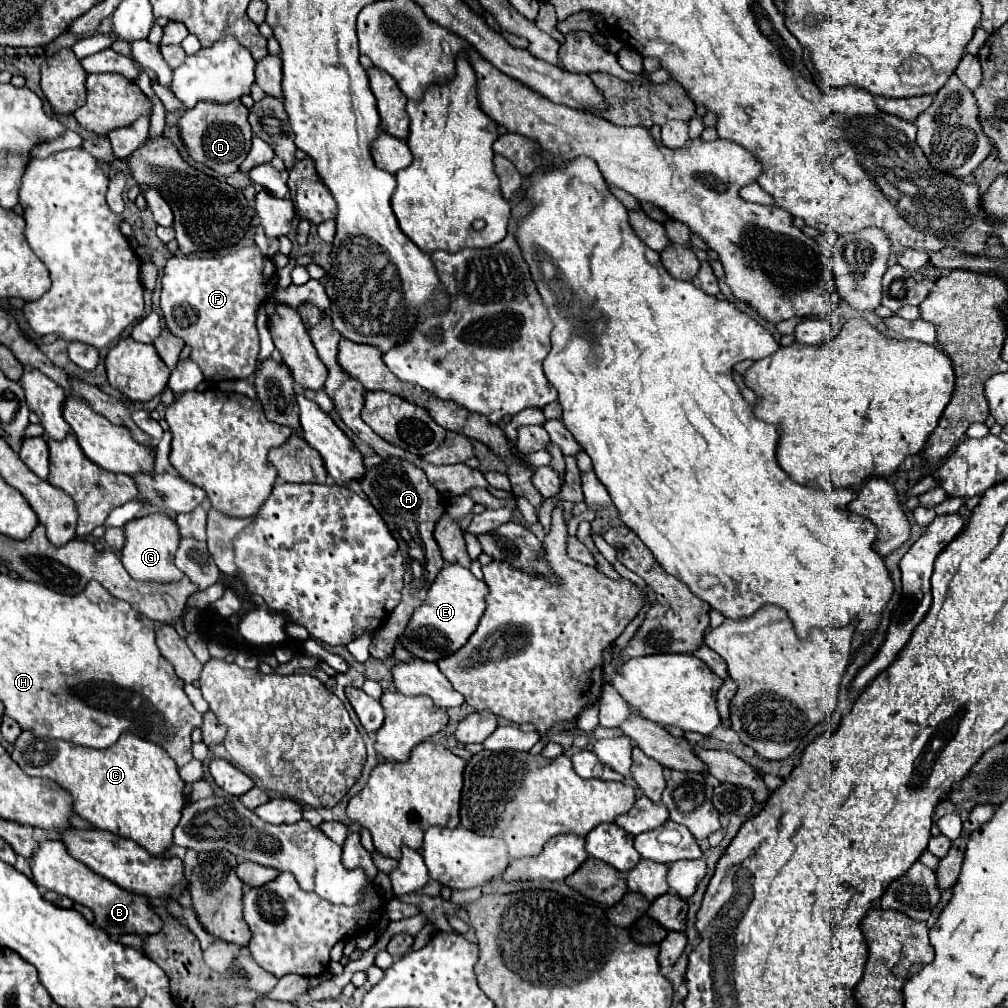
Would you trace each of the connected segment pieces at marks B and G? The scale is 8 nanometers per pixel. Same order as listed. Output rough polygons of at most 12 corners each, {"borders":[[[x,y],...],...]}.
{"borders":[[[60,840],[32,858],[38,888],[94,912],[108,934],[162,928],[148,896],[74,860]],[[164,512],[122,526],[134,580],[172,582],[178,524]]]}

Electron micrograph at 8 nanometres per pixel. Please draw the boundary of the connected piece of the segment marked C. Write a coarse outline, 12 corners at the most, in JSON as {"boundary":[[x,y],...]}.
{"boundary":[[22,732],[14,762],[74,814],[152,856],[172,846],[184,782],[156,744],[96,750]]}

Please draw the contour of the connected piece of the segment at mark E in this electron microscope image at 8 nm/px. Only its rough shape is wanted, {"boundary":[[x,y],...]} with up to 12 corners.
{"boundary":[[446,564],[400,644],[438,662],[460,650],[488,586]]}

